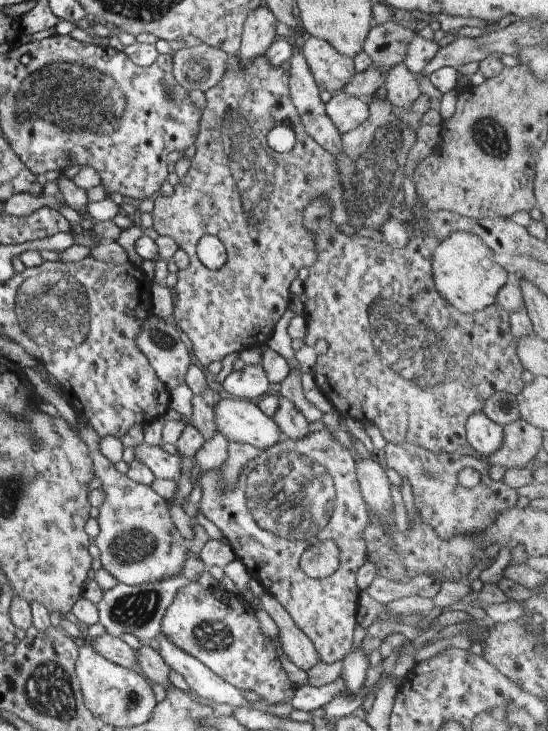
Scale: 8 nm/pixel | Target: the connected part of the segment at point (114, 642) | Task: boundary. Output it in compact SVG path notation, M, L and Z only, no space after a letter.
M103 633L87 641L94 651L110 663L121 665L126 669L136 669L133 650L119 637Z

